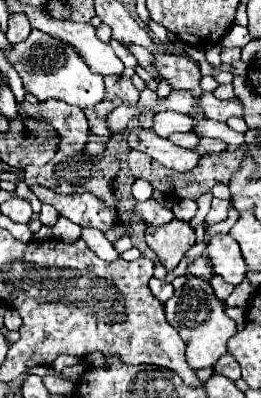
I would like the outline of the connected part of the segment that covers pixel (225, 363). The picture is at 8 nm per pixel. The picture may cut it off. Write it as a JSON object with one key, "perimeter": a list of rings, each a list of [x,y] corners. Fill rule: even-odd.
{"perimeter":[[[226,353],[226,355],[222,355],[222,357],[218,359],[218,363],[214,365],[214,371],[226,375],[226,377],[232,379],[232,381],[240,379],[240,365],[236,363],[236,359],[230,357],[230,353]]]}

